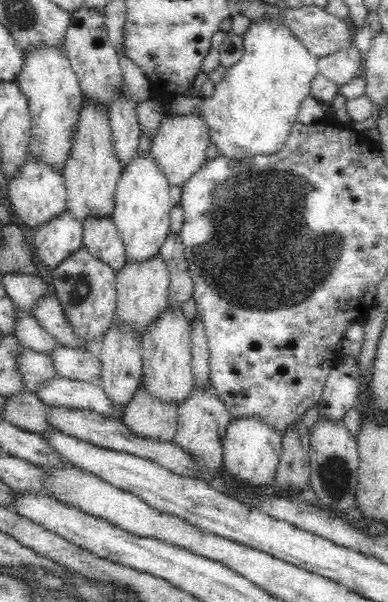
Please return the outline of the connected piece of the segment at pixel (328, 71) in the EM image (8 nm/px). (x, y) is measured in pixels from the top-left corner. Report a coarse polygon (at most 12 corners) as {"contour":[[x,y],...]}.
{"contour":[[356,44],[317,59],[337,85],[361,80],[365,56]]}

